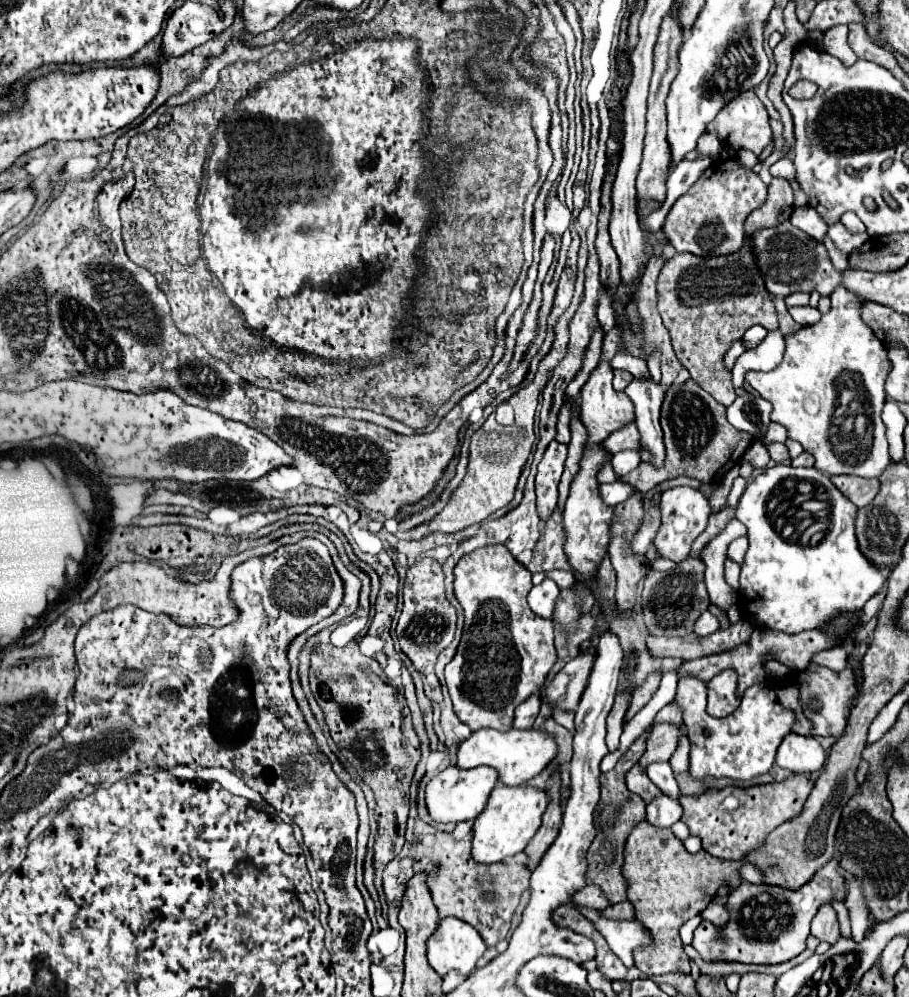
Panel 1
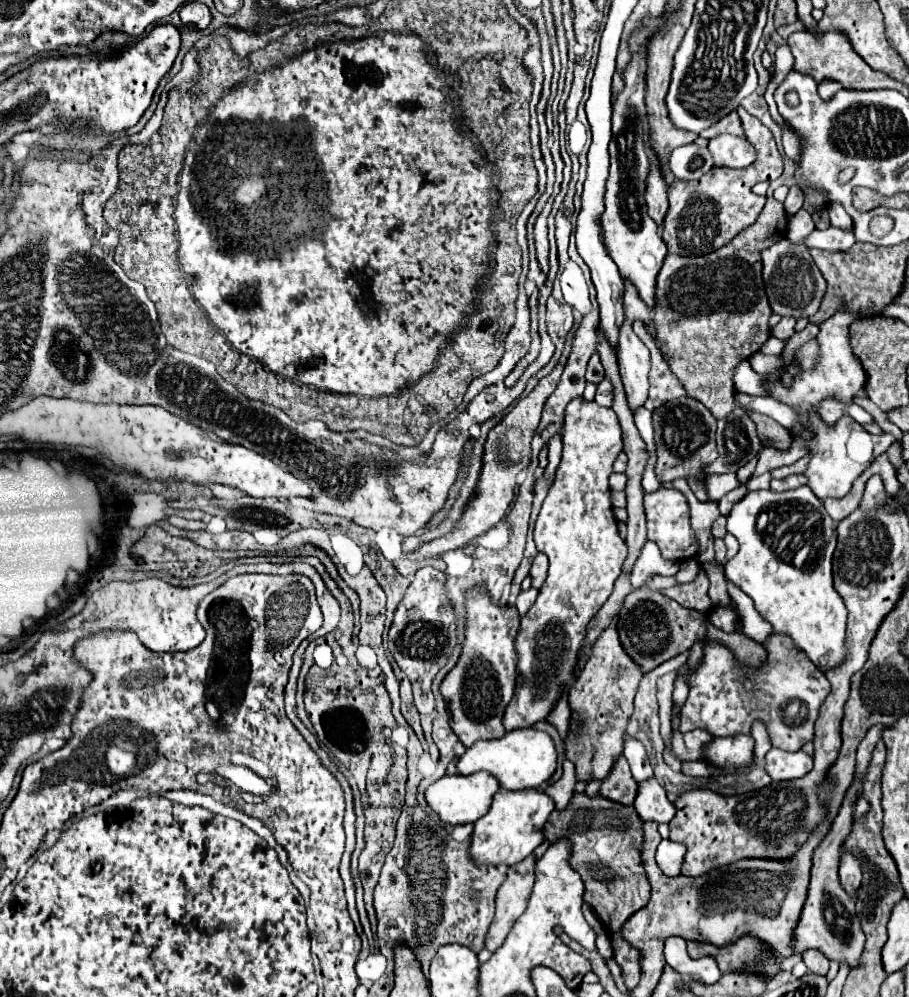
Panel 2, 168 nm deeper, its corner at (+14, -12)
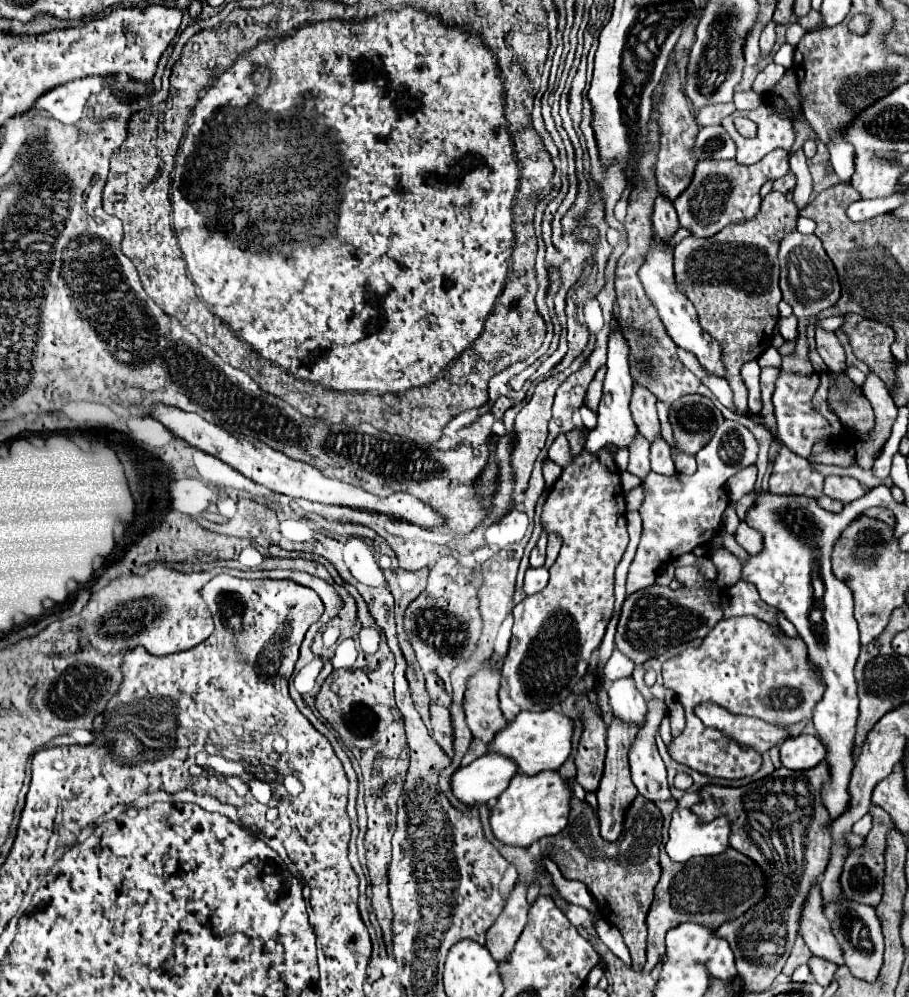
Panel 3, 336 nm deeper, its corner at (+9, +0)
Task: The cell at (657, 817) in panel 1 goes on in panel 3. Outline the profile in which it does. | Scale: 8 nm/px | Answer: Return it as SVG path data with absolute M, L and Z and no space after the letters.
M653 699L647 705L645 727L637 733L637 739L629 753L631 777L637 791L649 801L669 801L671 789L667 783L667 769L655 745L657 727L665 715L665 703Z

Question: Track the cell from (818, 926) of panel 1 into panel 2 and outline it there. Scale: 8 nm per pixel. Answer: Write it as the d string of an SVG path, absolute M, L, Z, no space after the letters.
M810 949L810 951L804 951L802 957L804 957L804 963L808 967L808 973L814 973L814 975L826 975L828 973L830 963L820 951Z

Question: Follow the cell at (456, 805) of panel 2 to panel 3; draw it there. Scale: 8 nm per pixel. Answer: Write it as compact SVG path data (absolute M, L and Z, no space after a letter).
M483 755L451 775L451 791L469 807L487 805L507 789L515 773L517 769L511 759L503 755Z

